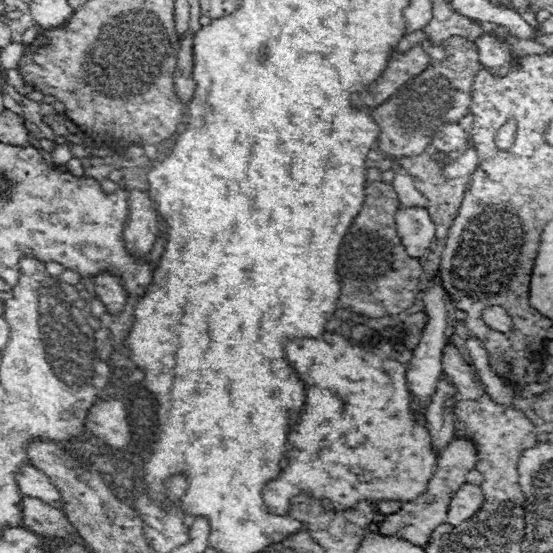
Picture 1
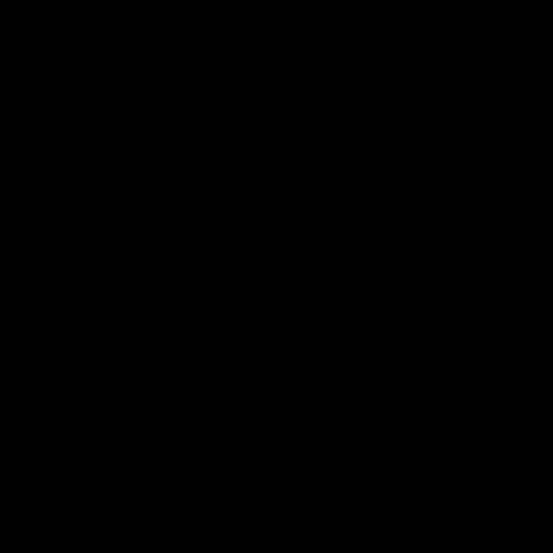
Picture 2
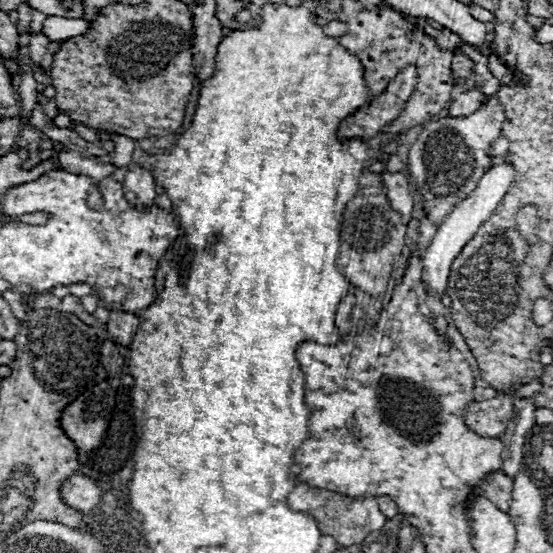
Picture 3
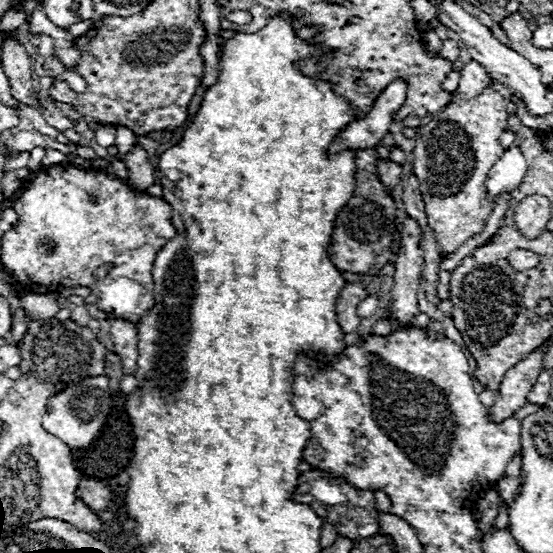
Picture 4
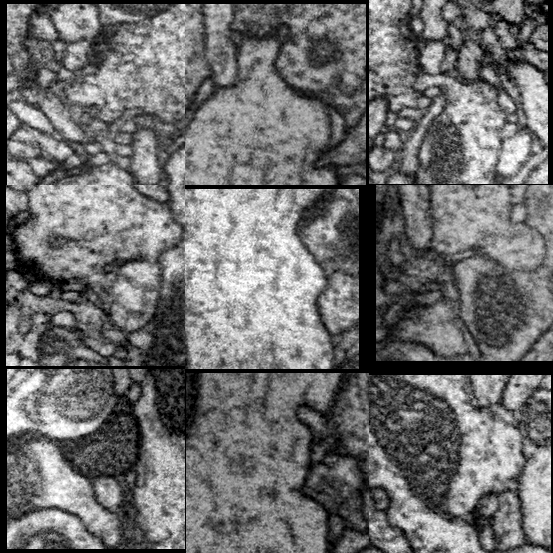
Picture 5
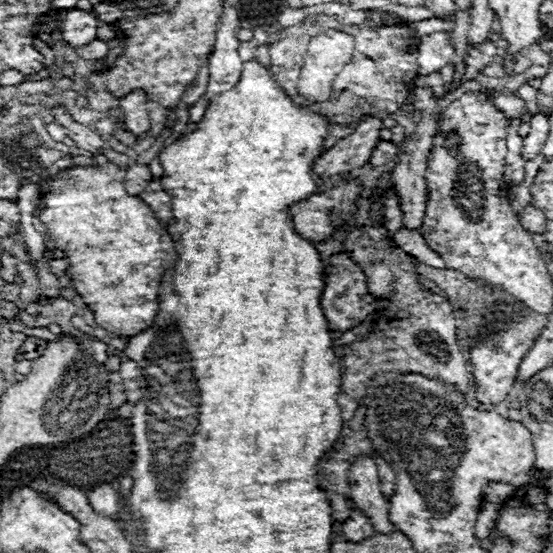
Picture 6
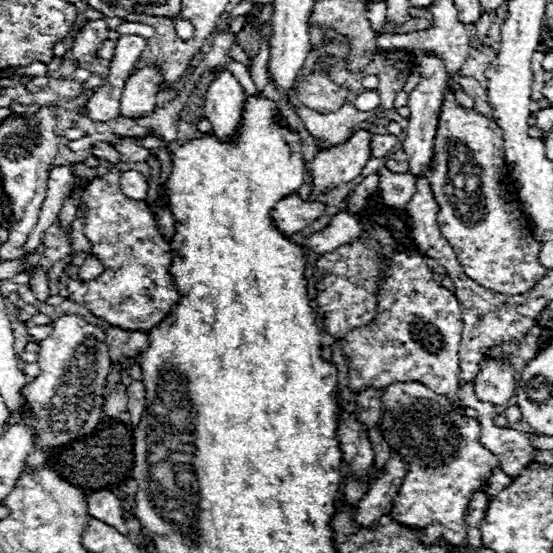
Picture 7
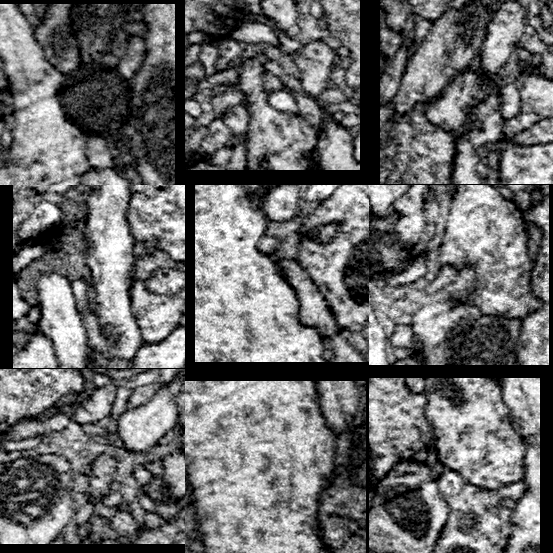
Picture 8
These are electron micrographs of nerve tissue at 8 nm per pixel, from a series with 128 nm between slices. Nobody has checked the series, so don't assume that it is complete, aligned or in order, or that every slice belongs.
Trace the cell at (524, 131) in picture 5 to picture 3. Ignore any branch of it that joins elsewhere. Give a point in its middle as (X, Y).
(467, 217)

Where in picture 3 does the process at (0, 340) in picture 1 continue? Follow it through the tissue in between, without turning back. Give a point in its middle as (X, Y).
(5, 353)

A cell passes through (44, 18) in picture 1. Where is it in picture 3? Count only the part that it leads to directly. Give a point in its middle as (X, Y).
(58, 29)

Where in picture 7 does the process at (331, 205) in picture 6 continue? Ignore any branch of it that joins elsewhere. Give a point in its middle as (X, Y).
(291, 215)

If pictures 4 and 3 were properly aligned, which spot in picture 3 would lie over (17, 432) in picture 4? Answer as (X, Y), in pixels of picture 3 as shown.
(17, 432)

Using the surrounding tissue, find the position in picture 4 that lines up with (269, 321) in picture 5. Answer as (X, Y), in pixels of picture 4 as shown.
(279, 317)

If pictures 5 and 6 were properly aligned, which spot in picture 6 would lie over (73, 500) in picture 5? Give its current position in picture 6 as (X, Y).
(66, 505)

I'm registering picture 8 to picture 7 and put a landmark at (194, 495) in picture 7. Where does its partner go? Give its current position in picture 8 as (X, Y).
(191, 507)

